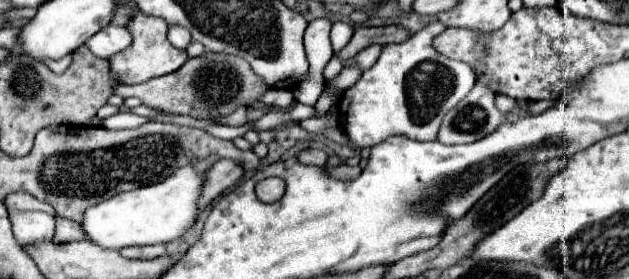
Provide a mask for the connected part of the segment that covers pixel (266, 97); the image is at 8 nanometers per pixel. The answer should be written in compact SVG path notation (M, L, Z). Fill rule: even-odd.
M268 89L258 101L268 105L268 107L286 109L286 107L290 107L294 103L294 95L288 89Z

